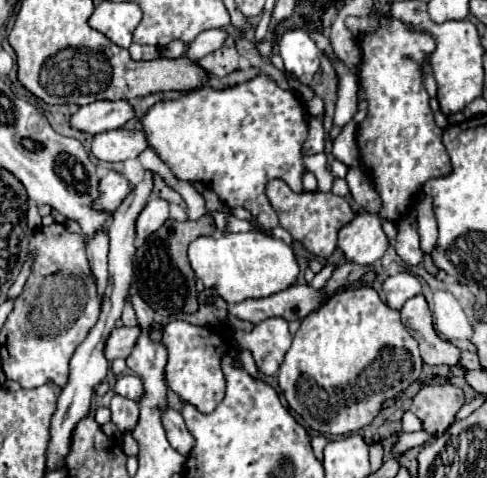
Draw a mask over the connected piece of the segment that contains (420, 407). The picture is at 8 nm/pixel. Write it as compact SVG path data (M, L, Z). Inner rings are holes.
M455 385L423 387L411 403L411 411L421 419L423 431L433 437L443 435L455 421L455 413L463 407L463 391Z

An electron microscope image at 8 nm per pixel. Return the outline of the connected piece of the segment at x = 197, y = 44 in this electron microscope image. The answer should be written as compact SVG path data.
M207 29L207 31L199 33L199 35L187 45L185 55L191 57L191 59L195 59L195 61L199 61L199 59L203 59L205 55L217 51L217 49L225 43L225 37L227 37L227 33L225 33L223 29Z

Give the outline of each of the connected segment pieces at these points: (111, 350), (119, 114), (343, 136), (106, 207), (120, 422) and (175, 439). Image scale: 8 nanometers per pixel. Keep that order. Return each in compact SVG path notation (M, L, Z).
M135 325L135 327L121 327L121 329L115 329L111 333L111 337L107 339L107 345L105 345L105 357L109 361L113 359L127 359L137 343L137 337L141 333L141 327Z
M95 101L79 107L79 111L71 115L69 125L71 129L99 135L123 127L133 115L133 107L127 101Z
M361 101L361 103L359 103L359 111L357 111L357 115L353 117L353 121L347 123L347 125L341 129L339 137L333 141L333 155L335 155L341 163L345 163L347 167L359 165L359 151L357 151L357 143L355 143L355 133L357 133L357 125L359 125L359 121L363 121L365 113L367 113L367 103Z
M109 171L101 181L99 181L99 197L93 201L93 209L95 211L105 211L109 215L113 215L117 211L117 207L121 205L121 201L131 193L131 187L127 183L127 179L117 173L117 171Z
M115 395L111 399L111 421L117 425L117 429L121 433L129 433L135 429L137 421L139 421L139 403L127 399L127 397L121 397L121 395Z
M167 407L167 409L163 411L161 421L163 421L165 433L167 433L169 445L171 445L175 451L179 451L183 457L187 457L187 453L193 449L193 443L195 443L195 441L193 441L191 433L187 431L181 413L177 413L175 409L169 409L169 407Z

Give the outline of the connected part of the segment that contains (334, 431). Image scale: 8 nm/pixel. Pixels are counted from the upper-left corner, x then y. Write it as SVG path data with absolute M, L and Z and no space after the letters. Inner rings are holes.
M355 287L355 289L343 289L343 291L337 293L325 307L321 307L319 311L313 311L307 319L301 321L301 327L299 327L299 331L297 331L295 337L293 337L293 345L291 345L291 349L287 351L285 361L283 361L281 369L279 369L279 387L281 387L281 391L283 391L283 395L285 395L287 403L289 403L289 407L291 407L293 411L297 411L299 415L303 415L305 423L307 423L313 431L319 431L319 433L323 433L323 435L345 435L345 433L353 433L353 431L369 425L369 423L377 417L379 405L381 405L387 397L393 397L395 393L407 389L411 383L415 383L415 381L419 379L419 375L421 375L419 347L417 347L417 341L415 341L415 339L407 333L407 329L403 327L399 311L395 311L395 309L391 309L387 303L383 303L383 301L379 299L379 295L377 295L375 289L371 289L371 287ZM377 355L379 355L379 367L367 367L367 365L371 365L371 363L377 359Z

